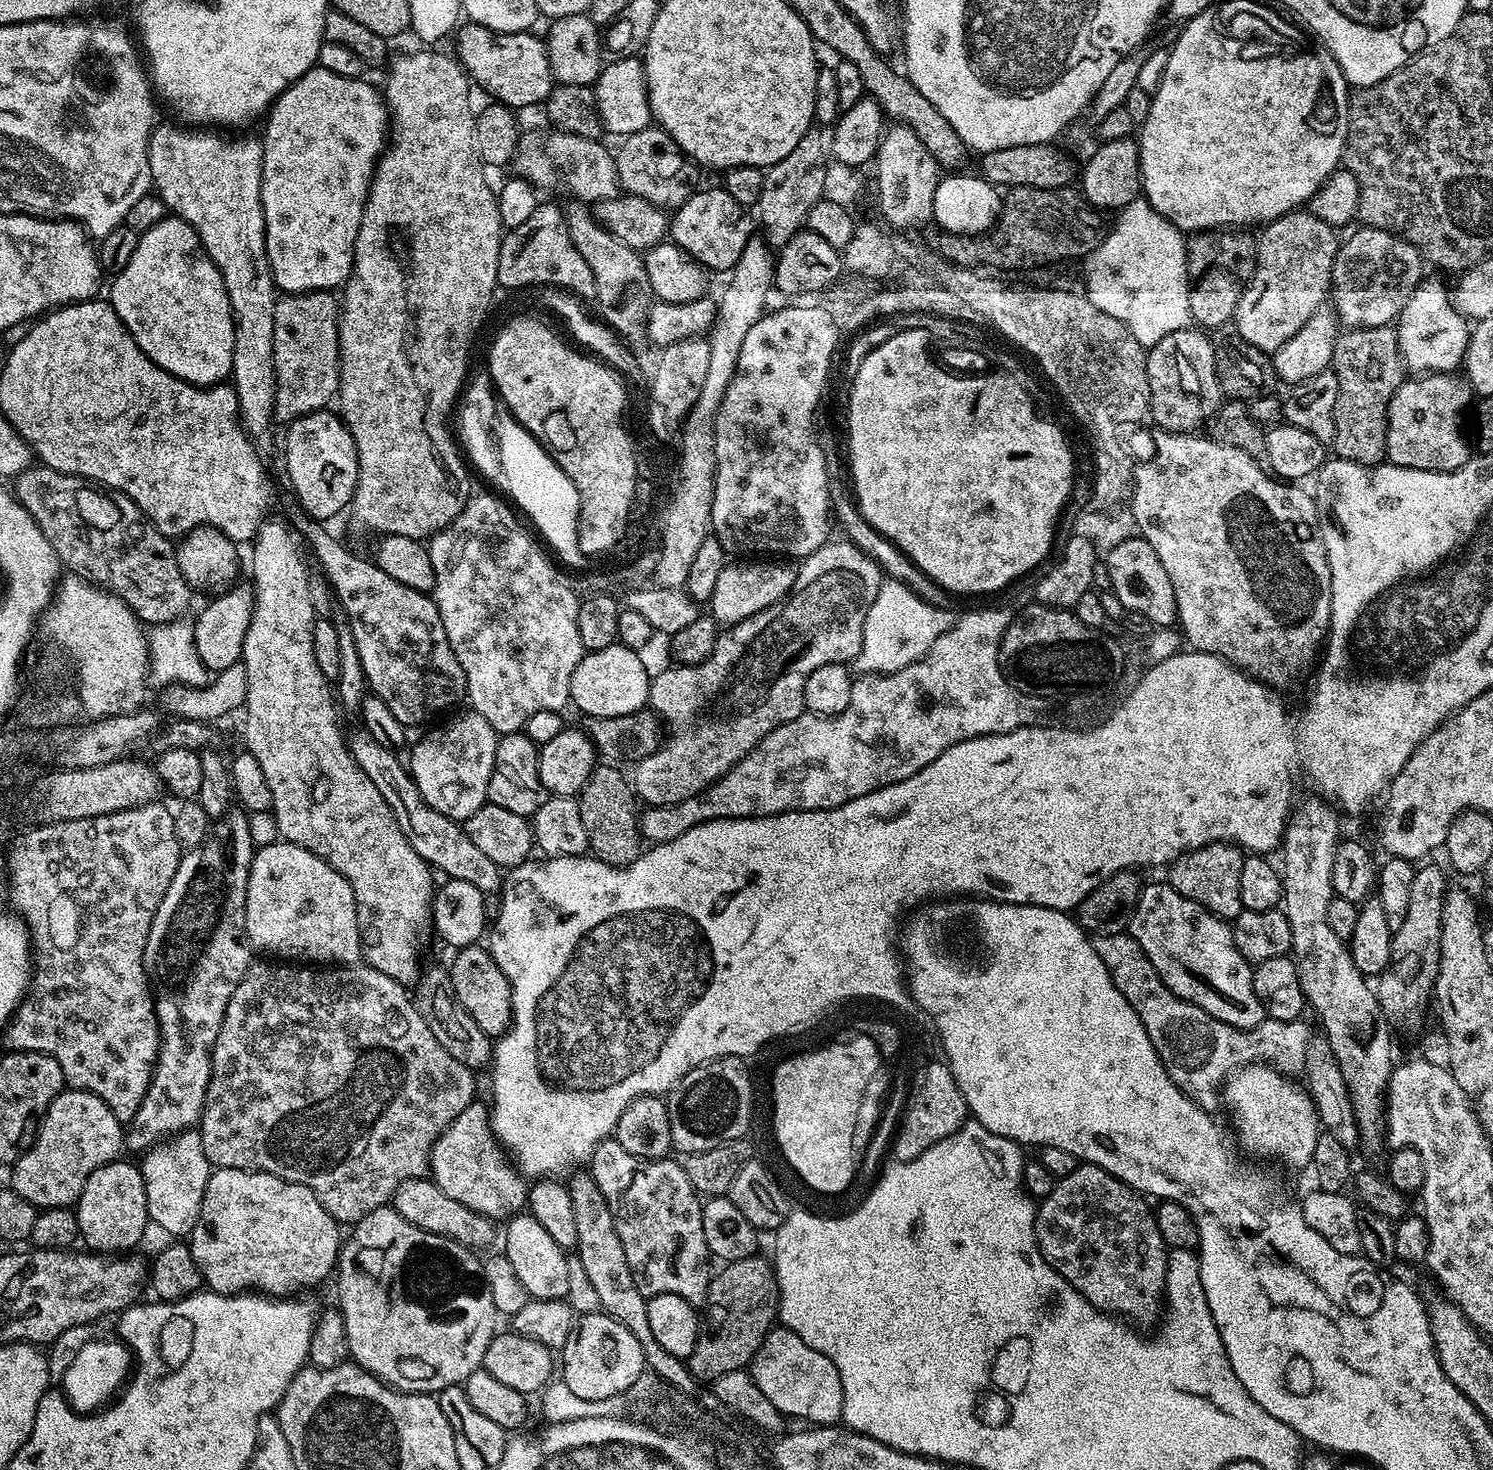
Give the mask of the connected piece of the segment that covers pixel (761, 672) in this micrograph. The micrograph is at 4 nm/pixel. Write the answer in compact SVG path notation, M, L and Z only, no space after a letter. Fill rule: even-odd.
M832 538L818 550L803 557L797 580L784 599L733 625L734 640L727 630L721 631L712 651L712 664L702 661L696 665L672 666L664 674L650 680L648 704L651 711L666 725L666 739L654 754L635 765L634 791L645 805L677 804L705 792L715 780L721 780L740 760L759 748L775 728L805 715L804 687L807 677L814 674L814 670L827 664L848 664L855 661L862 646L866 610L874 598L878 598L882 571L862 550L846 552L848 547L846 538ZM818 572L826 572L826 576L846 576L848 582L840 588L850 590L850 596L844 596L844 592L838 596L838 600L812 600L806 596L810 594L804 592L806 582L810 582L810 578L816 578Z

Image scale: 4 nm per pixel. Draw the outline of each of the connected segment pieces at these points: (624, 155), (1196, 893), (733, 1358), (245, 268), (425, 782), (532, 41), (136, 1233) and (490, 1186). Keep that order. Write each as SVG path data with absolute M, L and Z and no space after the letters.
M649 126L646 130L638 130L638 134L630 134L619 141L620 149L615 149L616 169L620 179L621 189L629 196L646 198L654 206L665 210L675 210L681 204L691 198L693 192L697 191L696 184L697 165L688 159L688 155L670 138L670 134L659 126Z
M1207 844L1171 861L1166 868L1166 883L1178 890L1182 898L1190 898L1190 902L1198 902L1198 906L1210 910L1218 919L1231 922L1244 911L1240 889L1244 857L1245 853L1234 844Z
M757 1254L745 1260L734 1260L723 1265L721 1272L713 1275L711 1291L748 1292L748 1312L740 1308L732 1313L726 1305L720 1304L706 1312L706 1327L700 1341L696 1343L692 1355L687 1357L686 1365L697 1382L715 1382L722 1374L744 1368L756 1355L760 1344L768 1337L774 1327L780 1307L780 1290L776 1286L776 1274L771 1263L768 1264Z
M157 123L152 129L152 137L148 139L148 161L150 162L150 174L152 175L152 188L155 195L159 196L169 213L175 214L185 220L196 231L202 246L208 252L208 257L218 266L218 270L224 279L224 285L230 298L232 307L232 319L236 321L236 333L234 334L234 358L232 359L231 387L236 389L238 406L240 407L240 422L245 432L252 437L257 445L263 446L272 436L272 424L276 415L276 367L274 366L274 310L278 299L278 289L272 282L272 271L268 265L266 254L266 238L264 237L264 211L260 201L262 190L262 166L264 165L264 145L259 139L252 136L240 136L244 134L225 134L220 130L193 130L188 126L175 128L172 124Z
M471 710L465 712L424 735L408 757L409 772L423 800L432 809L457 822L468 820L487 803L500 737L486 718Z
M468 22L465 25L455 33L455 55L475 87L477 84L485 88L493 101L506 104L513 110L530 104L543 105L554 87L547 43L541 37L539 40L532 36L531 31L495 32L481 24Z
M117 1158L111 1164L103 1164L86 1182L80 1199L74 1205L76 1221L80 1227L80 1240L83 1241L91 1251L97 1254L128 1254L132 1247L144 1236L144 1231L150 1228L148 1218L148 1203L146 1202L146 1186L144 1175L140 1173L139 1167L134 1163L127 1164L124 1158Z
M480 1102L466 1106L466 1110L462 1110L462 1114L458 1114L458 1118L454 1118L451 1126L436 1139L430 1157L430 1176L440 1187L442 1194L450 1194L454 1202L462 1202L462 1206L470 1206L470 1210L489 1216L493 1222L501 1222L500 1220L504 1222L516 1216L523 1209L520 1207L525 1207L528 1198L525 1179L510 1163L504 1149L493 1136L489 1109L485 1105L483 1108Z

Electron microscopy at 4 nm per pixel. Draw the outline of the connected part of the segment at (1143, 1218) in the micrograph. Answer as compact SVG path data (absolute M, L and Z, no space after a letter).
M1080 1162L1073 1172L1057 1179L1054 1190L1045 1200L1039 1201L1036 1209L1036 1244L1044 1261L1099 1312L1123 1318L1136 1326L1155 1325L1161 1319L1168 1286L1170 1249L1162 1234L1158 1234L1156 1217L1147 1203L1143 1195L1133 1192L1098 1165Z

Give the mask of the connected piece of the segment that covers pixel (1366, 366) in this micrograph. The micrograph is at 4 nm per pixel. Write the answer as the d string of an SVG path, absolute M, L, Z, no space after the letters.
M1383 324L1373 328L1349 328L1341 331L1334 346L1330 370L1338 378L1331 451L1336 451L1333 453L1339 459L1367 468L1385 463L1388 455L1388 407L1406 379L1406 365L1404 355L1400 353L1396 328Z

